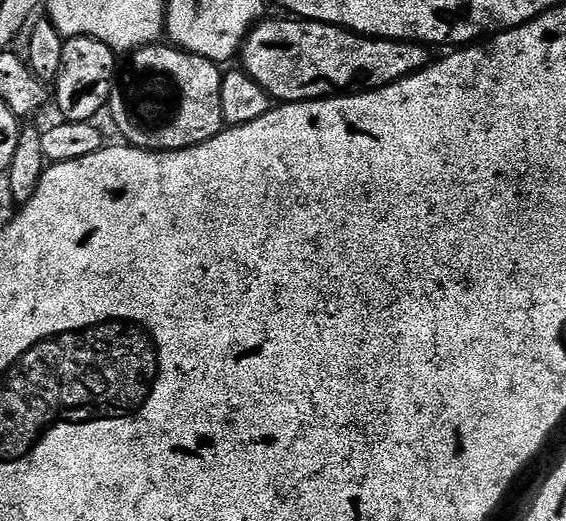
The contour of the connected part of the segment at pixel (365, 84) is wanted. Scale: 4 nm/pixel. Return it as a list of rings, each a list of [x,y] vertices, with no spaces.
[[[267,17],[251,29],[240,52],[241,66],[264,85],[271,100],[283,103],[307,103],[310,99],[329,99],[340,95],[353,95],[364,91],[375,91],[392,85],[404,77],[423,71],[432,62],[431,48],[424,43],[412,43],[409,39],[376,39],[348,31],[345,27],[334,27],[330,23],[316,23],[313,19],[297,17]]]

